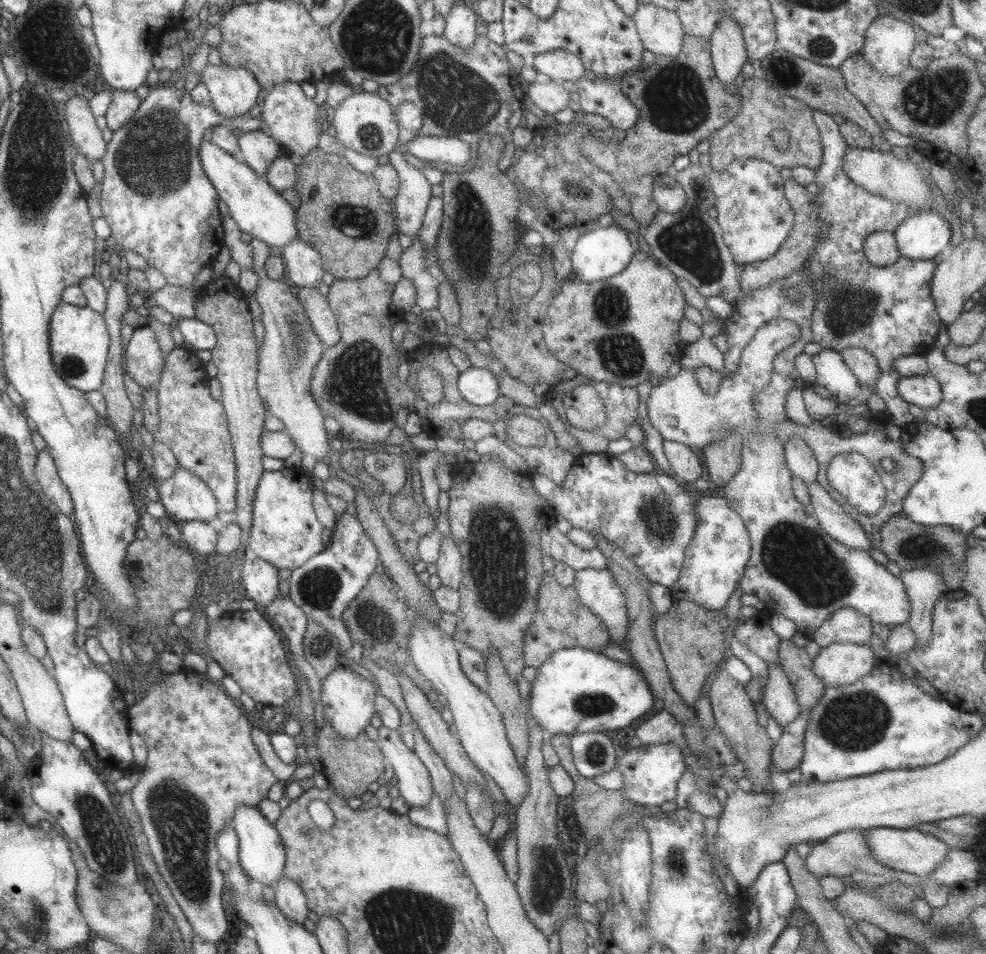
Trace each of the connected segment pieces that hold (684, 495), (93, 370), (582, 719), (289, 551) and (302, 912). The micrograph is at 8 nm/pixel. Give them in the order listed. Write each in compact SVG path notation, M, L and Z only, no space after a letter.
M607 452L582 453L569 468L561 486L555 486L549 478L541 474L533 475L531 484L535 492L553 508L555 514L565 518L573 528L603 535L617 549L631 557L635 566L638 566L651 582L670 588L677 580L683 553L693 536L695 523L693 495L673 475L659 470L636 474L625 470L623 463L615 455Z
M61 301L50 316L49 347L55 373L68 386L89 392L101 388L109 349L109 334L104 318L86 306L73 306Z
M580 646L556 650L537 668L530 682L528 714L549 734L603 733L629 726L653 706L644 676L631 664L623 664L600 652Z
M281 468L275 472L262 473L257 482L256 493L252 504L252 525L248 544L244 548L249 548L255 553L257 558L261 558L272 564L275 568L288 568L293 570L307 562L309 558L319 553L324 546L322 545L323 525L317 521L313 507L311 507L312 495L311 478L299 469Z
M281 874L281 880L275 883L273 889L273 904L276 909L287 920L302 925L307 916L308 906L306 905L306 897L297 883L289 881L284 874Z

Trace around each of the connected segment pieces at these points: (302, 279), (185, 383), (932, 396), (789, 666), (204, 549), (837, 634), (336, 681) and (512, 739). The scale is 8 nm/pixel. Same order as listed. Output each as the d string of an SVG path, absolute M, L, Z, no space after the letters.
M293 239L283 245L281 258L286 268L287 278L296 288L316 288L316 284L322 280L324 270L320 254L301 239Z
M176 347L167 354L159 383L156 386L158 425L157 430L152 435L155 441L168 446L181 469L189 471L203 481L216 498L220 510L233 513L236 507L237 480L235 479L232 444L228 435L223 406L219 401L211 398L209 389L207 389L209 378L205 367L206 365L195 356L191 349Z
M929 374L900 377L896 392L902 400L922 410L937 407L942 398L940 384Z
M780 639L776 648L776 660L795 693L797 704L801 709L809 711L823 696L826 686L812 670L812 660L804 647L795 645L789 639Z
M199 520L183 521L178 524L180 544L196 556L215 554L218 531L213 529L213 523Z
M843 607L831 614L808 638L820 648L825 648L839 642L868 644L872 635L872 622L867 616L857 610Z
M342 664L331 671L323 680L320 690L320 703L324 722L328 722L334 732L342 736L344 740L353 740L365 730L374 712L374 694L378 691L373 688L371 682L344 668Z
M489 649L484 658L487 681L486 695L500 712L505 734L516 761L524 772L525 753L529 748L526 725L527 710L512 678L506 673L499 653Z

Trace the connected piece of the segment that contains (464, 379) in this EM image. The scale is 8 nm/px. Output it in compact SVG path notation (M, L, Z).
M469 367L458 374L458 394L475 406L487 406L500 396L497 378L488 369Z

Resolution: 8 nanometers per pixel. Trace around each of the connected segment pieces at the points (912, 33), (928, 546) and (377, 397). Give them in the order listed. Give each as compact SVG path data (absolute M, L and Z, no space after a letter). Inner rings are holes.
M881 16L866 28L859 53L879 74L893 77L910 67L910 54L920 39L913 24Z
M895 514L881 525L880 536L883 554L901 571L930 566L931 570L941 575L947 589L960 588L965 578L966 559L966 534L960 530L945 525L919 526L904 515Z
M377 268L370 270L363 278L332 279L326 299L335 315L340 340L333 347L324 349L309 380L309 393L323 417L333 417L341 424L338 436L376 442L376 447L382 445L389 432L395 428L397 412L401 408L412 411L415 400L413 390L406 382L399 382L396 376L399 360L398 352L391 342L391 329L396 322L403 320L403 314L392 304L390 296L393 291L394 285L383 282Z

